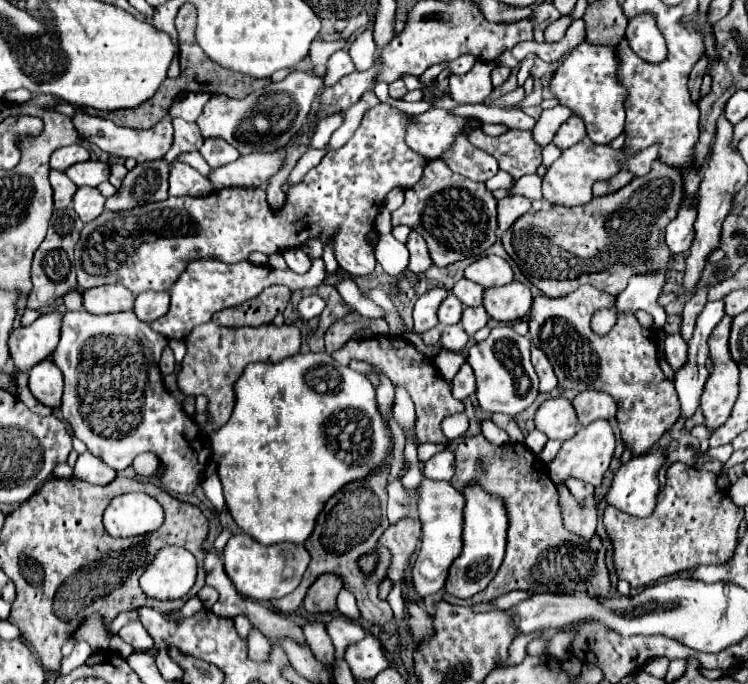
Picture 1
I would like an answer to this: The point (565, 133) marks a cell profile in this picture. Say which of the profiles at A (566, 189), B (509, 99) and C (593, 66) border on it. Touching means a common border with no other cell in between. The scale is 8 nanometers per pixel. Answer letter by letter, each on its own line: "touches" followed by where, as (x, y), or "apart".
A: touches (574, 144)
B: apart
C: touches (583, 122)

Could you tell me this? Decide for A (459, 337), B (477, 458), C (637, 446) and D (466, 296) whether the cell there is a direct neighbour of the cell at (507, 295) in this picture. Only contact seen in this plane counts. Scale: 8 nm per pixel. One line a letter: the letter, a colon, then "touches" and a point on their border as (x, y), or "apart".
A: apart
B: apart
C: touches (531, 306)
D: touches (482, 296)

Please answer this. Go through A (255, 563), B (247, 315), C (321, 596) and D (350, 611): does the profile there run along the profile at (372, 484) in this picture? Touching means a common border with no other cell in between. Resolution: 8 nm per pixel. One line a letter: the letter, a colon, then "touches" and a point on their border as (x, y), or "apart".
A: touches (300, 580)
B: apart
C: touches (341, 580)
D: touches (355, 600)

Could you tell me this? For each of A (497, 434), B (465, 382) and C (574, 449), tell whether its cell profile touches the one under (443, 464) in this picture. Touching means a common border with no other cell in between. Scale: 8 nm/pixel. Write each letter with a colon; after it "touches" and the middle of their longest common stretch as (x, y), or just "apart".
A: apart
B: apart
C: apart

